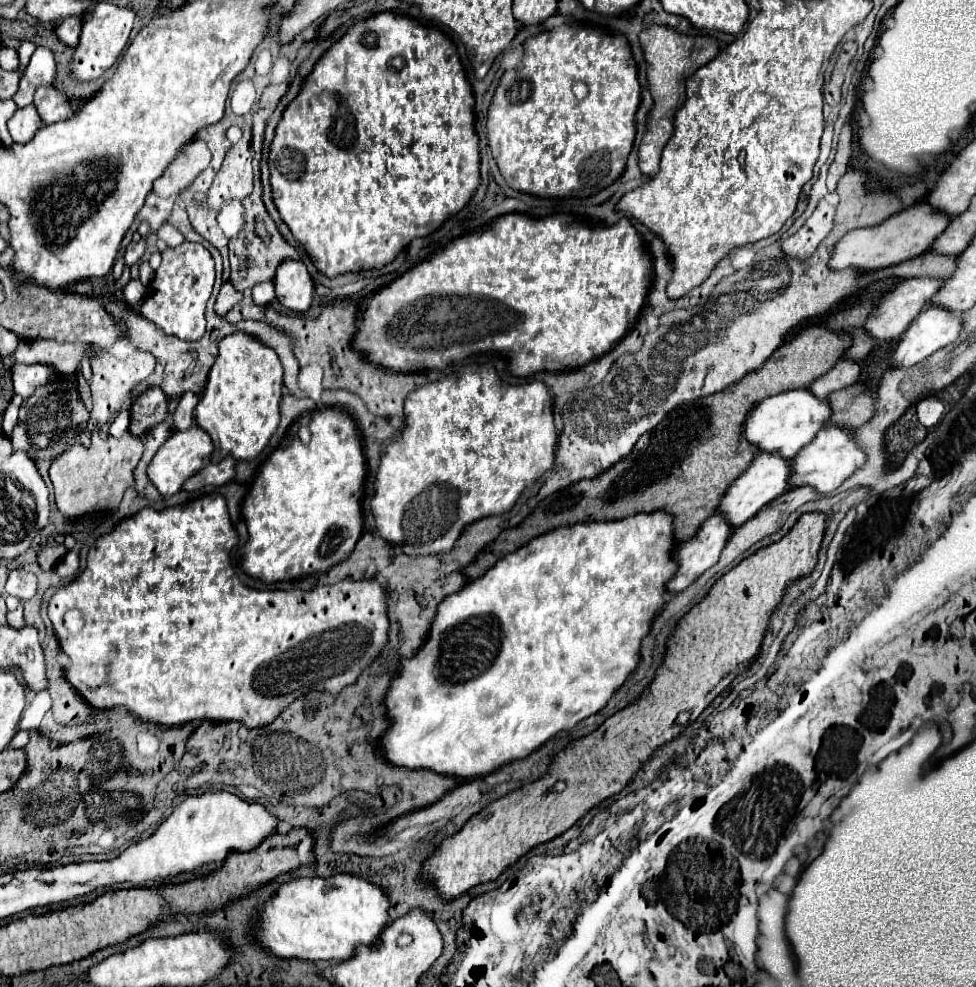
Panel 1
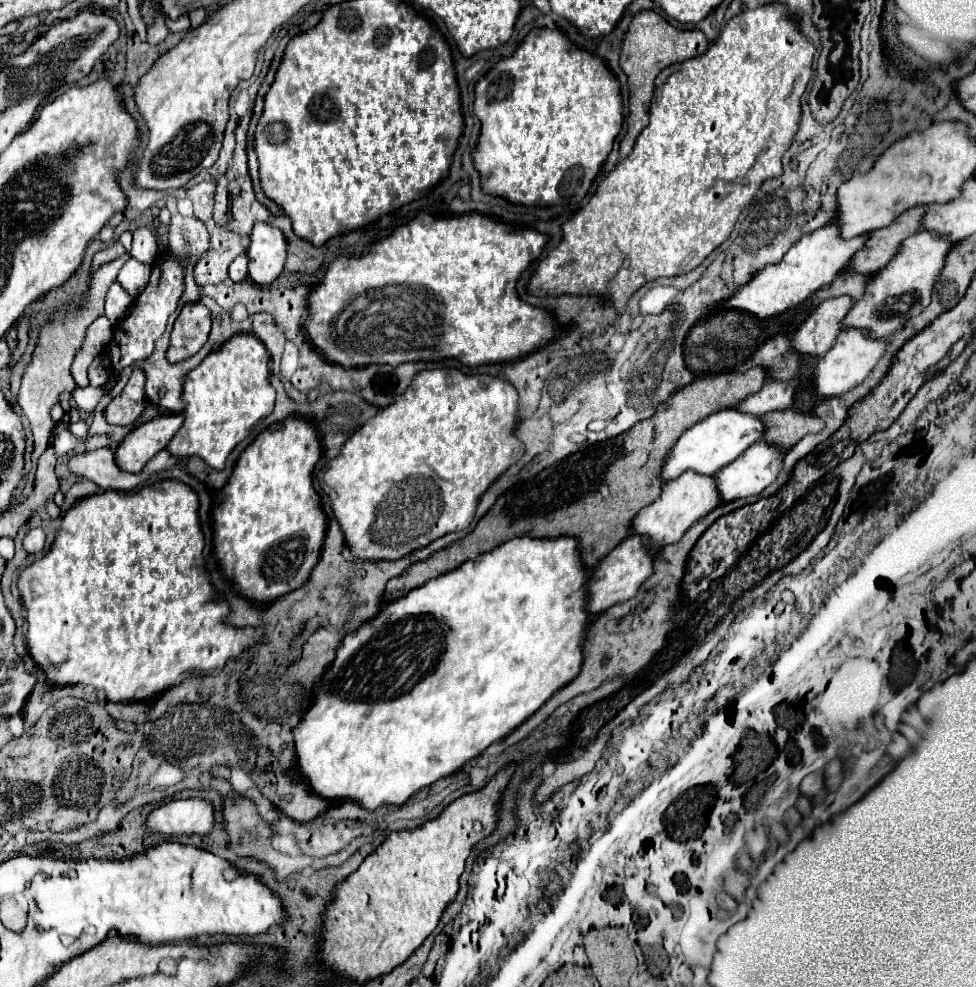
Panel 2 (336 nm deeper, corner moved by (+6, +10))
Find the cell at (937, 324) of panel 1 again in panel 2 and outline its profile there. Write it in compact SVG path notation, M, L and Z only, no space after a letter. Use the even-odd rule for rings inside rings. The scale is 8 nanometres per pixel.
M844 329L838 337L834 347L818 359L814 373L812 373L812 383L814 383L814 391L820 397L838 397L840 393L852 389L854 385L858 385L860 381L864 381L864 377L868 377L868 373L876 367L876 363L880 361L880 357L886 351L886 341L872 341L870 337L864 337L862 333L856 333L856 329Z

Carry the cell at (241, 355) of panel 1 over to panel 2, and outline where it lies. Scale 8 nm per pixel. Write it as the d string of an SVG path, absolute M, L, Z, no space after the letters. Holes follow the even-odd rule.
M252 333L228 339L220 349L208 353L198 367L182 377L184 423L166 445L176 457L200 457L208 467L224 469L230 451L248 437L252 427L274 409L276 391L270 385L270 355Z

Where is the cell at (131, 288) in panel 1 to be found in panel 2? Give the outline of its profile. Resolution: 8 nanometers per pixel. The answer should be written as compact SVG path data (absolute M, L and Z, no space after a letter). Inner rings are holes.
M114 283L106 297L106 313L104 315L110 319L110 323L118 323L128 315L130 305L132 305L132 297L118 283Z

